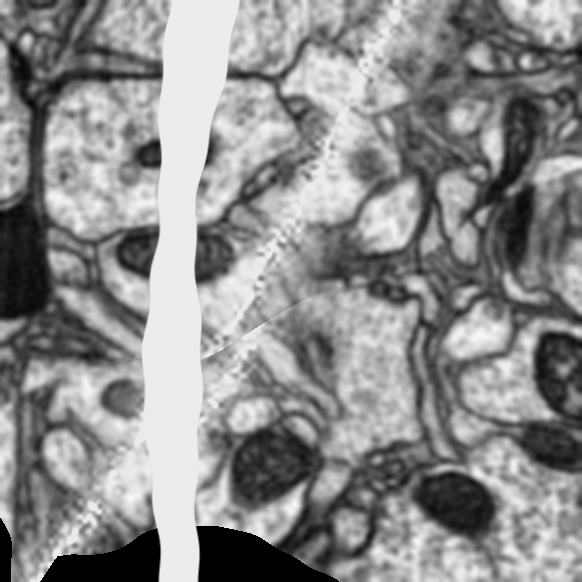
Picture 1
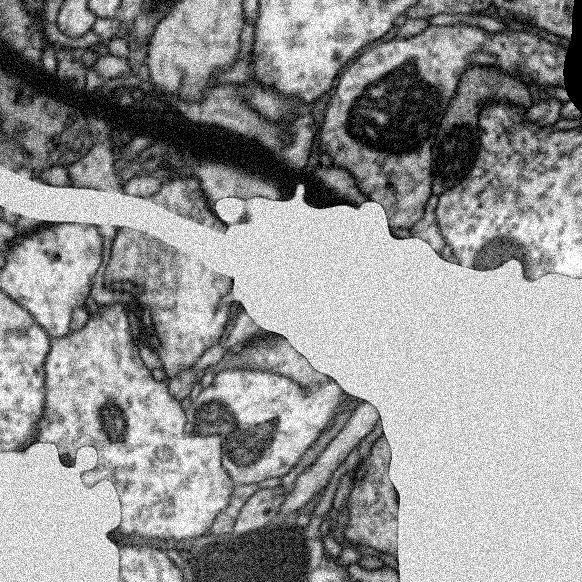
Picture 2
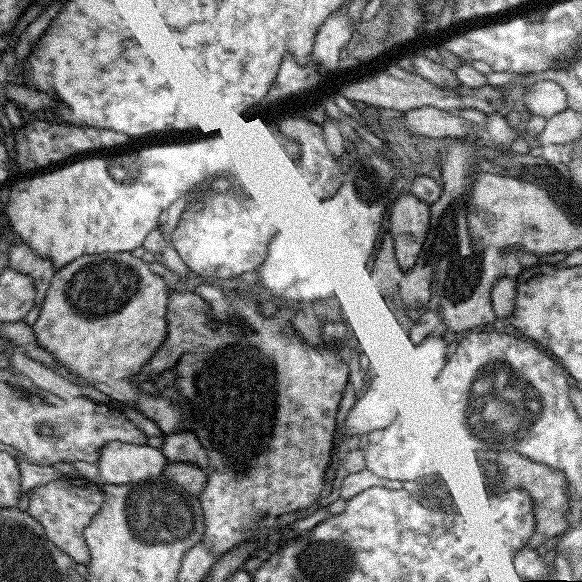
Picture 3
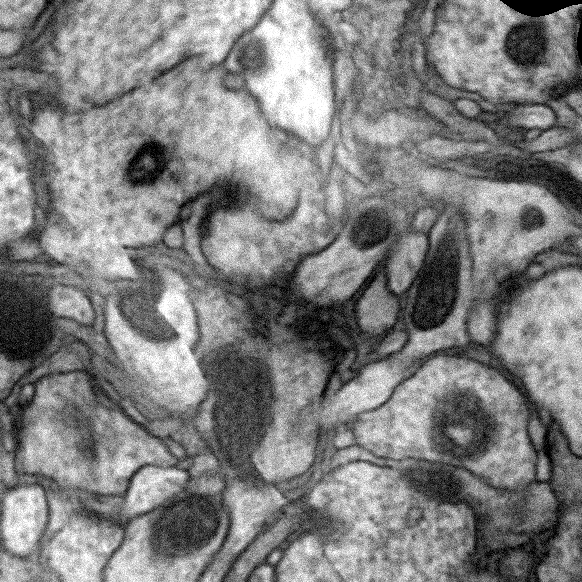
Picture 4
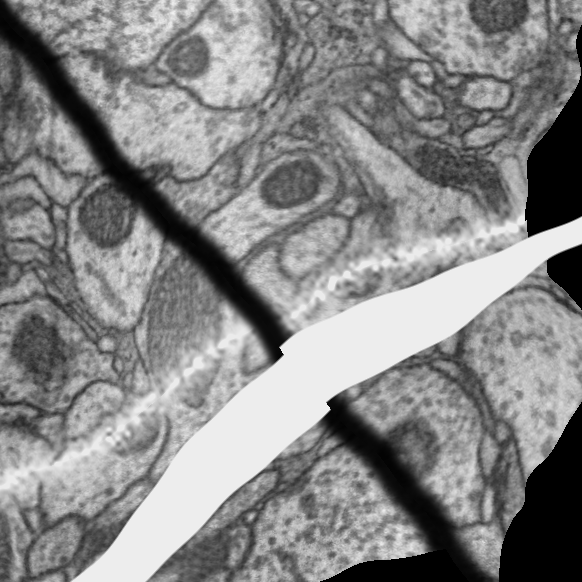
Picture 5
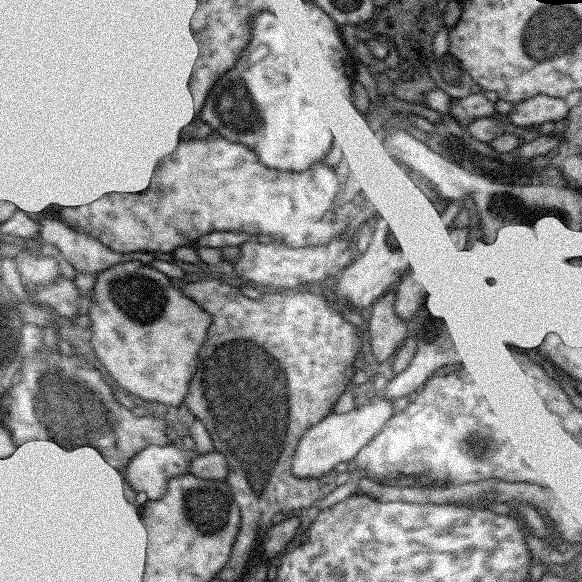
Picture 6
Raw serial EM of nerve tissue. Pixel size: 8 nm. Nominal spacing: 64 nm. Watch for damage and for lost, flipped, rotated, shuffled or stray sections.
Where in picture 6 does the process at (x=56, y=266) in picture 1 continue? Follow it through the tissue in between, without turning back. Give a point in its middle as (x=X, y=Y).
(x=64, y=297)

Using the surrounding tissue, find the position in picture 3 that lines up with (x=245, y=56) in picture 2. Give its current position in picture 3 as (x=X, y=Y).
(x=537, y=256)

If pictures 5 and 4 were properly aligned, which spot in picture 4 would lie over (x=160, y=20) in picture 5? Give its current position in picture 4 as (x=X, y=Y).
(x=225, y=18)

